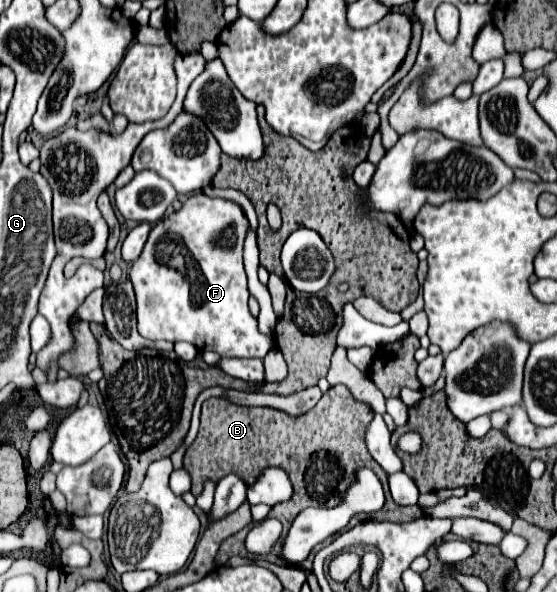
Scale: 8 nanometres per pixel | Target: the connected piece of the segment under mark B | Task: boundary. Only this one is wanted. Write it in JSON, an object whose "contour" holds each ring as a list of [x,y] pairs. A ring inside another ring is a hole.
{"contour":[[[336,385],[324,393],[318,405],[304,417],[290,417],[268,407],[240,407],[226,399],[208,399],[202,405],[200,435],[196,435],[196,441],[186,449],[184,455],[184,467],[192,477],[192,493],[200,495],[206,479],[218,481],[228,473],[238,473],[242,479],[252,483],[266,467],[282,467],[292,481],[294,493],[288,501],[274,505],[270,517],[282,521],[286,537],[292,521],[306,507],[340,505],[348,485],[352,485],[356,469],[368,467],[380,477],[386,493],[386,505],[380,509],[380,521],[404,523],[422,517],[418,505],[402,507],[396,505],[388,495],[388,477],[364,445],[364,429],[368,429],[368,421],[372,421],[372,409],[354,401],[344,385]],[[264,437],[268,439],[268,447],[264,445]],[[270,451],[276,451],[280,457],[270,455]]]}

